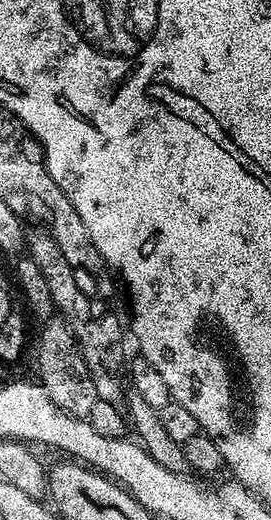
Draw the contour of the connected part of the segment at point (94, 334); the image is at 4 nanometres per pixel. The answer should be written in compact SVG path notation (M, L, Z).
M35 230L26 237L25 248L29 253L29 259L41 266L41 274L45 274L45 283L49 285L49 294L53 294L58 315L61 317L67 329L73 334L73 338L79 343L81 354L91 371L93 386L97 386L97 394L105 402L113 402L122 405L125 400L125 380L119 377L119 367L123 364L123 328L119 320L106 308L102 299L90 296L79 285L76 269L61 254L57 242L46 230Z

